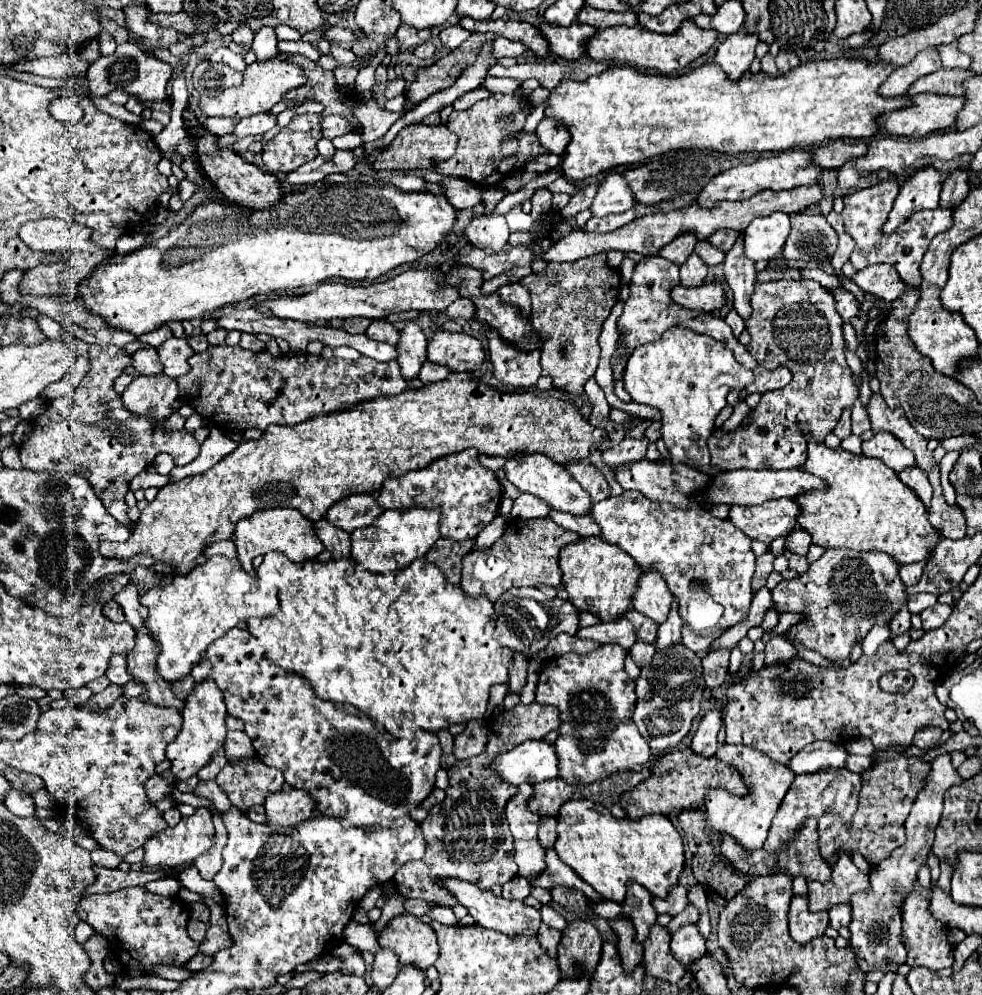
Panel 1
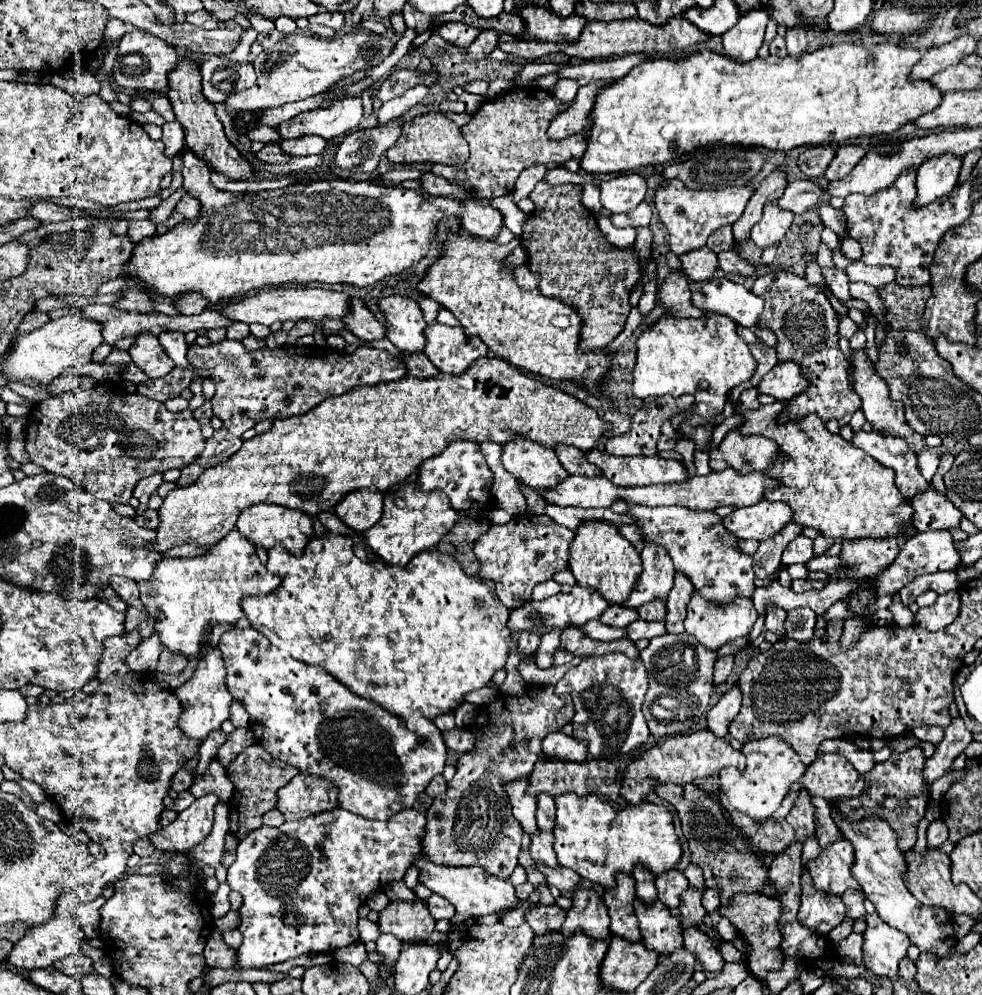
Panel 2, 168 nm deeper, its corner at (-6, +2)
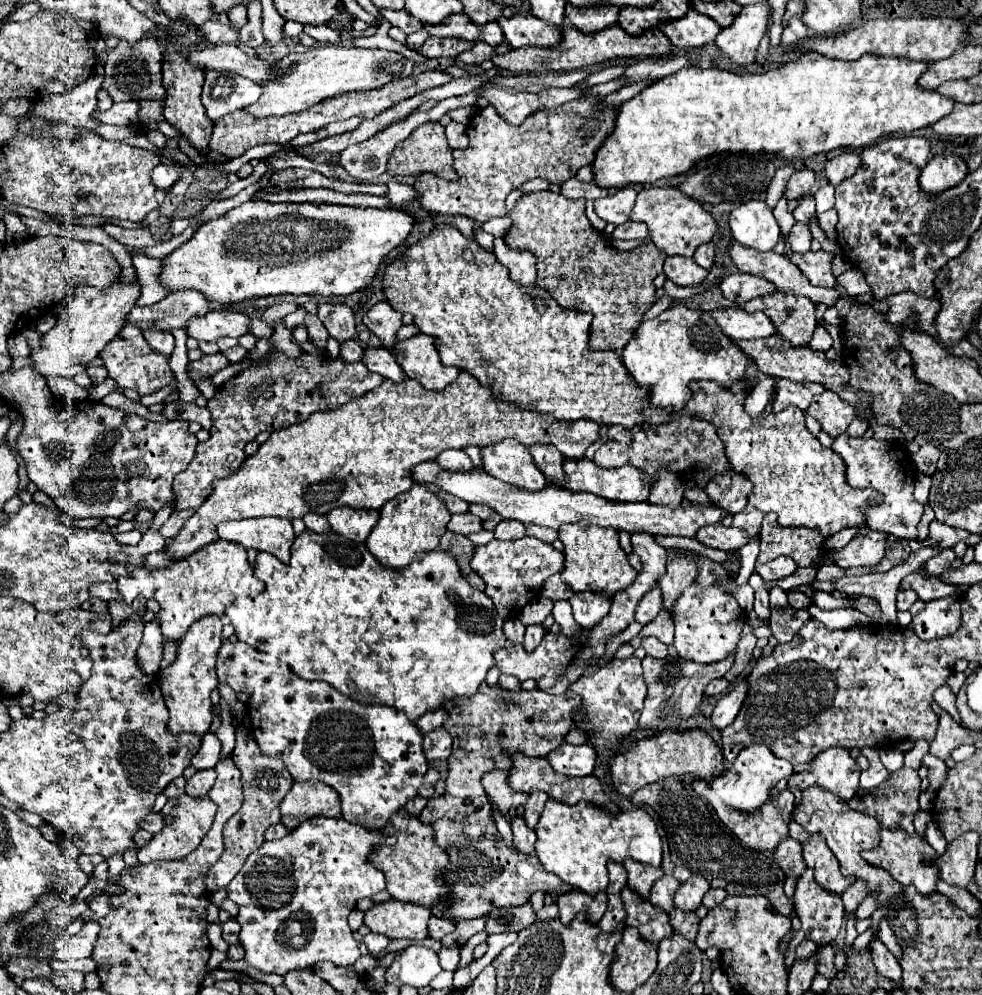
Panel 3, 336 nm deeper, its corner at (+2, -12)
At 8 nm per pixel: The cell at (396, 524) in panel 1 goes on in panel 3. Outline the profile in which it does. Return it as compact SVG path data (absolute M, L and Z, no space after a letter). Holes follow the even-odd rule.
M414 485L408 491L390 499L380 509L380 521L368 535L366 547L378 559L380 565L390 569L404 569L414 561L418 553L428 553L438 547L448 521L450 521L450 513L444 501L426 487Z

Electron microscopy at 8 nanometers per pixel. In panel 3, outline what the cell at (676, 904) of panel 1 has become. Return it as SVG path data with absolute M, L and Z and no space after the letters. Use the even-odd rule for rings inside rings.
M664 875L664 877L660 877L660 879L652 885L652 891L650 891L648 901L650 901L654 907L660 907L662 911L670 913L670 911L674 909L672 897L674 897L674 893L678 891L678 887L680 887L680 881L676 881L672 875Z

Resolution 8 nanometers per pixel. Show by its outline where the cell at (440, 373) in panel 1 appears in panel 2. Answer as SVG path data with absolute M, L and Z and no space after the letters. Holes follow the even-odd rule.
M402 353L402 361L406 363L408 375L426 379L426 377L432 377L438 373L436 367L430 363L430 359L424 353L414 353L412 357L408 357L408 353Z

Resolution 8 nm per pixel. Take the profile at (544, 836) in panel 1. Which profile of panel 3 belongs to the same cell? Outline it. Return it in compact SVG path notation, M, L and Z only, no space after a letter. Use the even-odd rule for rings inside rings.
M534 791L530 797L528 797L528 801L526 801L526 811L524 811L524 821L526 821L526 825L530 827L530 829L534 829L536 825L538 825L538 819L540 819L540 815L542 815L542 811L544 811L544 803L548 801L548 795L544 795L542 791Z

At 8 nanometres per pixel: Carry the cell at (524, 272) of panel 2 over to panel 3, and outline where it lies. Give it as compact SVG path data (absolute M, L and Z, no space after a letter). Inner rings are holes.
M502 239L494 241L494 255L504 267L508 267L512 281L516 281L518 285L526 285L526 287L534 285L536 259L532 259L532 255L528 255L526 251L514 251L514 249L506 247L506 243Z

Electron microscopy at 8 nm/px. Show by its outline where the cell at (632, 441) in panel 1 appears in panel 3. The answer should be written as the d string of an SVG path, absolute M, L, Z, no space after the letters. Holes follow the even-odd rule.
M682 415L680 419L674 419L662 425L642 423L632 429L626 429L622 425L610 425L608 441L594 453L594 463L604 469L632 465L636 469L646 471L646 479L650 485L656 481L656 471L660 467L668 467L674 473L694 469L696 483L700 489L710 481L712 475L730 469L730 463L724 457L724 445L716 433L716 427L710 421L704 421L698 417L692 419L690 415Z

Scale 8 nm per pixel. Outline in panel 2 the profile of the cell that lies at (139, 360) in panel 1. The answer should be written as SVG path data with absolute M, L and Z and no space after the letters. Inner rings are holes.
M142 331L136 335L134 339L134 345L128 349L132 361L150 377L150 379L156 379L156 377L164 377L168 375L176 365L174 361L166 355L166 351L160 347L158 343L158 337L148 333L148 331Z

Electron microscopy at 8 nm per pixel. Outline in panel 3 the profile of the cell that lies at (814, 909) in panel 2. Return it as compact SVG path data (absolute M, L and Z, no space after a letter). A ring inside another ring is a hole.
M804 871L796 883L794 909L800 917L806 939L816 945L828 945L836 939L844 923L844 905L840 895L828 895L816 887L812 871Z

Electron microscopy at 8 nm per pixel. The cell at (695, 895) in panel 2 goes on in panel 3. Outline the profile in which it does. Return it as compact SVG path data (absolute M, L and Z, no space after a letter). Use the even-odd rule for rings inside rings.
M692 875L688 879L688 883L682 883L680 889L676 891L674 905L682 911L696 911L708 889L710 889L710 885L702 875Z

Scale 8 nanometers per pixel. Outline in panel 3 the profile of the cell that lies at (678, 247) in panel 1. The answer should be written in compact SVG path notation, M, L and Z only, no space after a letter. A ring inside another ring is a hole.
M674 187L642 189L636 197L636 205L630 219L644 221L648 225L652 243L660 247L660 251L664 251L666 255L692 257L700 245L710 243L718 233L718 221L712 217L712 213L708 213L700 203L688 199Z

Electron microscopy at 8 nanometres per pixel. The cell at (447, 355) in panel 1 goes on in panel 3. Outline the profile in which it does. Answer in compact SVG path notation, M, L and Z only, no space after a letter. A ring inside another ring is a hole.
M424 333L414 335L396 345L396 361L404 367L410 379L416 379L430 391L446 389L460 373L458 367L446 367L440 361L436 339Z

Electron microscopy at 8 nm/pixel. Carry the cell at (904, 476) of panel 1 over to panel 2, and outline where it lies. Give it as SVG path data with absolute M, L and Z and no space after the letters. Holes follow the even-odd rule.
M932 487L920 493L914 503L914 527L917 532L924 533L928 530L952 529L958 527L962 521L960 509L956 509L944 495L936 493Z

